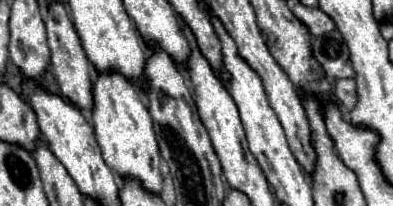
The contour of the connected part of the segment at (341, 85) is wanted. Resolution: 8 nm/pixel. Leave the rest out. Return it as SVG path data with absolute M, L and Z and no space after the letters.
M335 80L335 96L345 108L353 108L357 104L357 84L355 80Z

